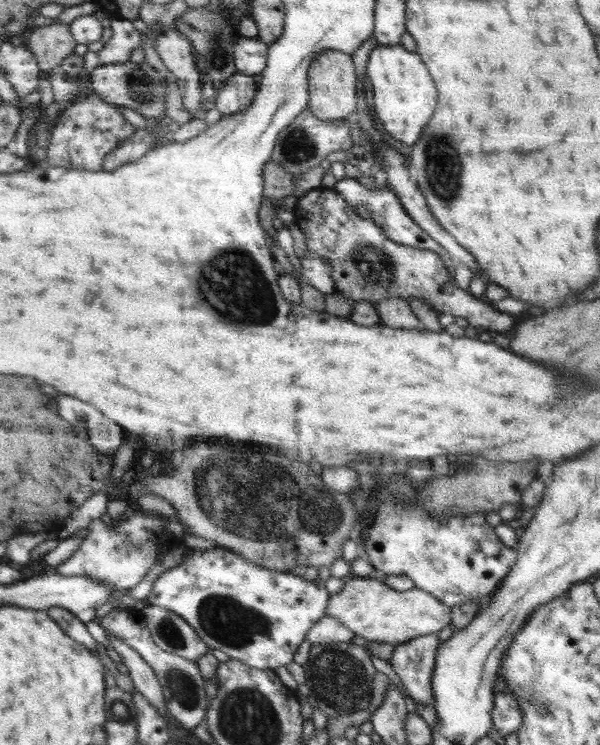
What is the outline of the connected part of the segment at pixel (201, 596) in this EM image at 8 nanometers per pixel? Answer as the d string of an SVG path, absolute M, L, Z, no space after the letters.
M217 547L214 550L194 549L186 554L178 566L170 566L158 576L146 599L149 605L166 608L181 616L210 650L221 650L229 658L256 670L275 671L293 662L296 649L306 639L312 625L325 615L329 596L320 578L306 581L304 577L291 573L270 571Z

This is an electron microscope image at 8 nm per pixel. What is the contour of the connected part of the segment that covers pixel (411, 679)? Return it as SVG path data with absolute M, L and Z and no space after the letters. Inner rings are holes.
M438 633L422 635L396 645L393 650L393 657L388 660L392 669L396 671L397 678L402 682L408 696L417 704L423 704L424 706L433 704L432 672L434 671L439 646Z

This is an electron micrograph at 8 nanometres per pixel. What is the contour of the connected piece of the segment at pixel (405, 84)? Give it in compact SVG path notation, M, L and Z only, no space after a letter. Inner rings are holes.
M378 45L372 50L366 74L374 89L374 105L377 117L392 138L412 147L434 114L438 102L438 90L426 66L417 53L409 52L400 45Z

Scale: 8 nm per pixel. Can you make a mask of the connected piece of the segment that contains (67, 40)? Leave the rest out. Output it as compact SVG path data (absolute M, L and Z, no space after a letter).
M64 22L52 23L27 32L25 44L37 61L41 73L49 75L54 68L62 65L66 57L75 55L77 43L69 25Z

